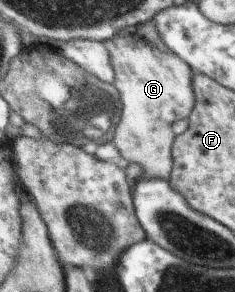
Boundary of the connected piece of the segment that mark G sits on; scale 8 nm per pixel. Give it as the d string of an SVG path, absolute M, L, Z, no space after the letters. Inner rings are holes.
M124 31L124 33L112 35L102 45L111 55L112 65L116 65L114 79L111 84L119 92L122 104L122 112L119 122L114 130L113 146L117 149L120 158L128 162L138 163L142 169L140 180L168 179L171 170L171 143L175 135L170 130L170 125L177 119L184 119L191 112L194 98L191 90L191 69L185 61L170 51L161 52L149 46L140 36Z

